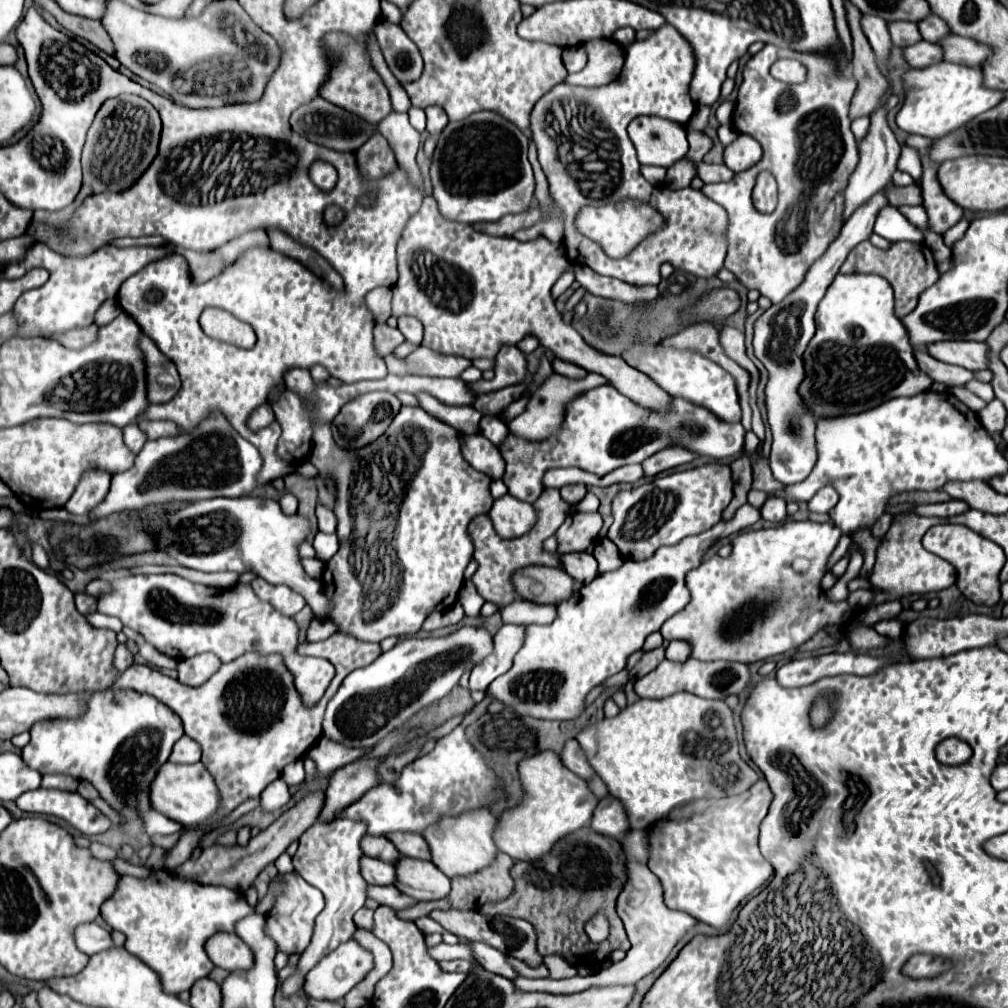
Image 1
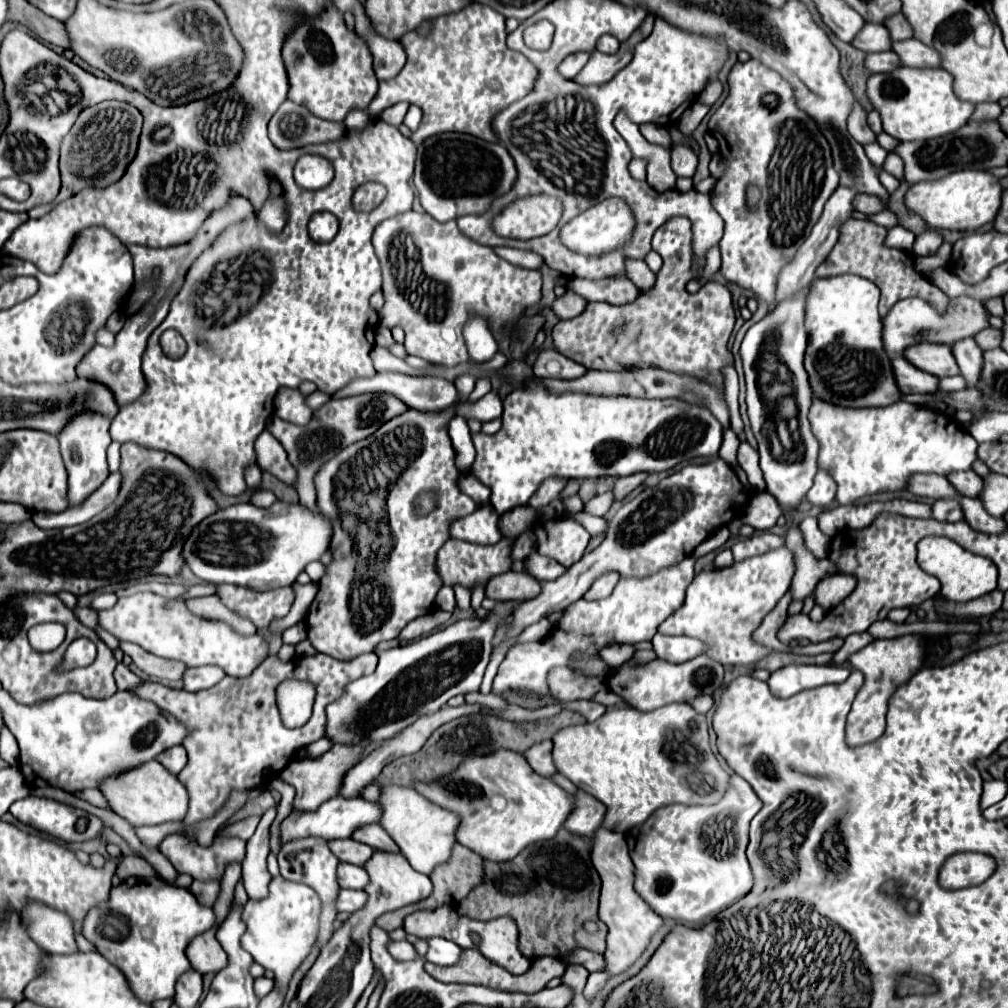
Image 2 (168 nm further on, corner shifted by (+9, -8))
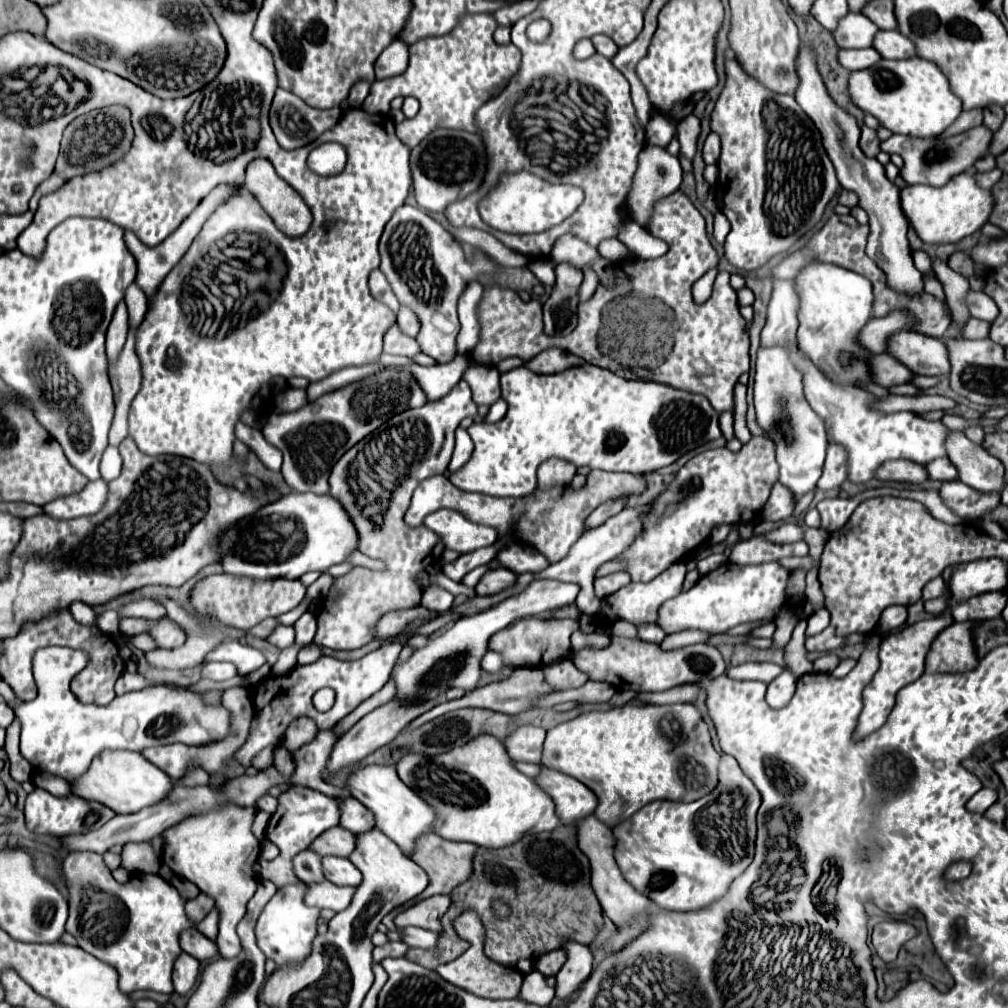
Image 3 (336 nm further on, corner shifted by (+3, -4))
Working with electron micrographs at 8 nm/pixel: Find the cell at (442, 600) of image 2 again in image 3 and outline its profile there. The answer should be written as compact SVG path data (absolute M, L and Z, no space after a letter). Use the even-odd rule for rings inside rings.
M429 586L425 588L423 592L423 600L421 600L421 606L429 608L429 610L437 610L437 612L449 612L453 608L453 600L455 596L439 586Z

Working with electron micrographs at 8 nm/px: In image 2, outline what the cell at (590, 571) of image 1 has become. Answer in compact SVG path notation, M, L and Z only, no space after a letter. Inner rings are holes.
M531 552L523 562L525 562L525 572L539 578L539 582L541 580L555 580L565 572L565 568L559 562L547 558L547 556L541 556L537 552Z

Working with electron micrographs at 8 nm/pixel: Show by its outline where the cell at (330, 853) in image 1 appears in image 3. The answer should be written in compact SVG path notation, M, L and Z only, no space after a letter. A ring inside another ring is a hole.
M311 848L299 852L293 858L293 870L295 876L305 882L305 884L317 884L317 882L325 882L325 874L323 874L323 856L313 852Z

